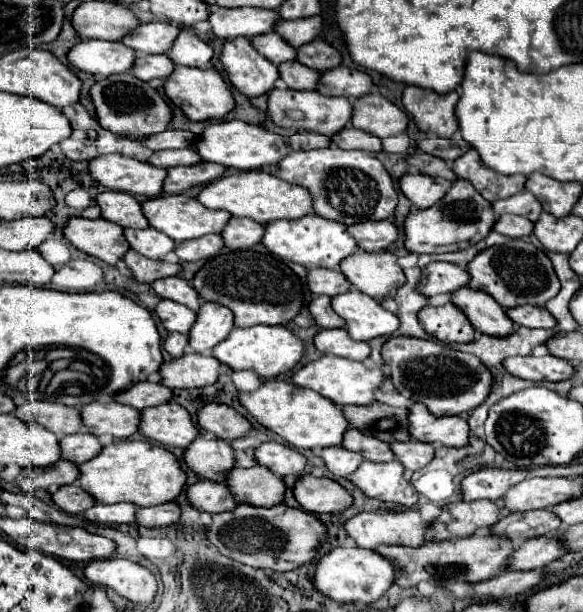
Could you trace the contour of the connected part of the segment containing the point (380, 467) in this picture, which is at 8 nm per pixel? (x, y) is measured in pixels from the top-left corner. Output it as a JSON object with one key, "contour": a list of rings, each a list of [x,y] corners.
{"contour":[[[363,461],[359,469],[355,469],[349,475],[349,481],[371,499],[389,501],[403,507],[411,507],[419,499],[411,483],[403,479],[403,465],[399,461],[389,463]]]}

